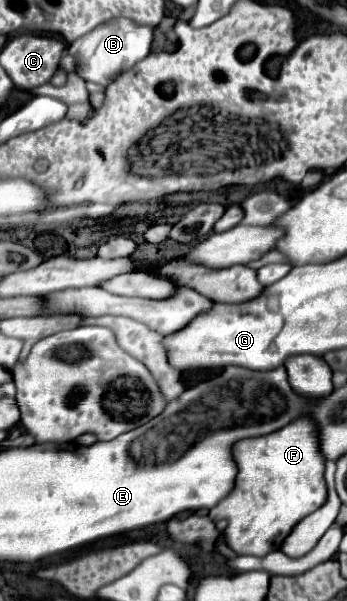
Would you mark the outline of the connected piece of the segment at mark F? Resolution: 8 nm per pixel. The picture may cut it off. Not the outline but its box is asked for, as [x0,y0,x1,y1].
[196,415,326,557]

